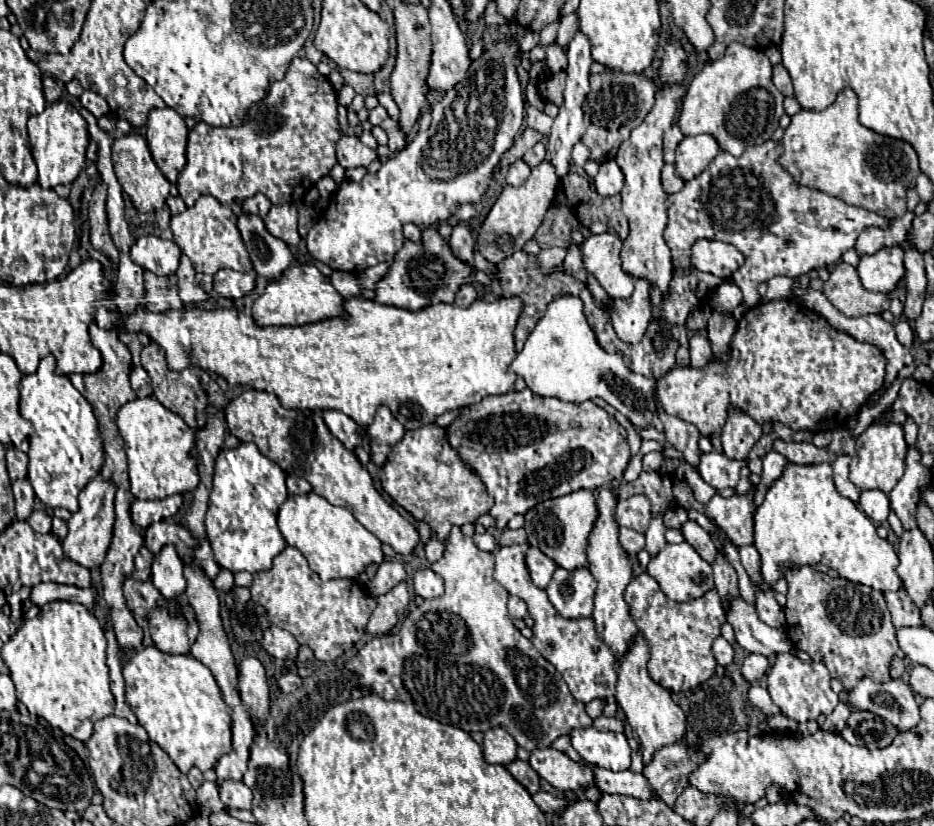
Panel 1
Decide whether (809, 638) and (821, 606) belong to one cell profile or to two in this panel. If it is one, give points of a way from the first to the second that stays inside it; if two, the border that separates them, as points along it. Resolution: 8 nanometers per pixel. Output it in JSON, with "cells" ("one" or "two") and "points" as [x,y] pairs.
{"cells":"one","points":[[817,623]]}

